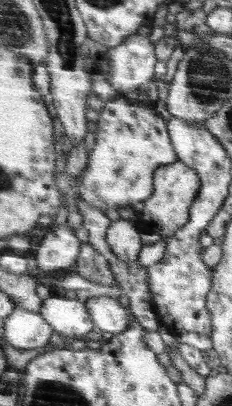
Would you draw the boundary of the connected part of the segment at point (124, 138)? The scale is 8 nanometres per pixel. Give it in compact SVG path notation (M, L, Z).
M122 96L106 104L101 112L98 124L94 126L93 148L90 156L89 166L83 177L73 177L65 169L64 173L57 172L57 184L62 193L66 194L67 201L64 201L64 209L68 212L68 224L74 229L85 225L84 211L80 210L78 200L84 198L96 209L104 212L106 210L118 210L120 208L142 207L145 201L155 195L155 177L163 166L176 163L179 160L179 153L171 138L170 122L158 114L149 105L134 104L131 100Z

